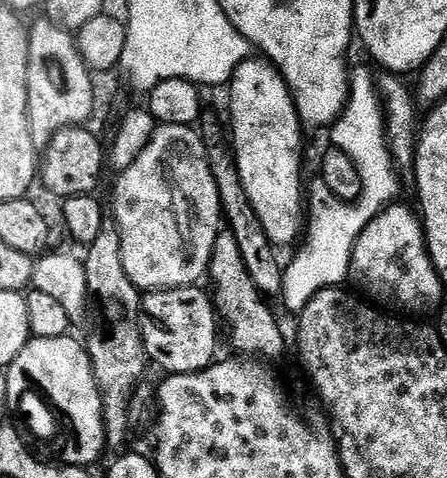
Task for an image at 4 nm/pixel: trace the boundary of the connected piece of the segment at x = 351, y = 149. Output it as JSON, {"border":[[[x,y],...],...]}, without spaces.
{"border":[[[370,76],[353,77],[346,111],[334,121],[333,132],[333,147],[348,154],[348,158],[352,158],[360,174],[362,189],[366,191],[366,212],[374,212],[374,208],[387,207],[397,197],[394,195],[398,192],[400,172],[386,144],[386,121],[376,80]]]}

